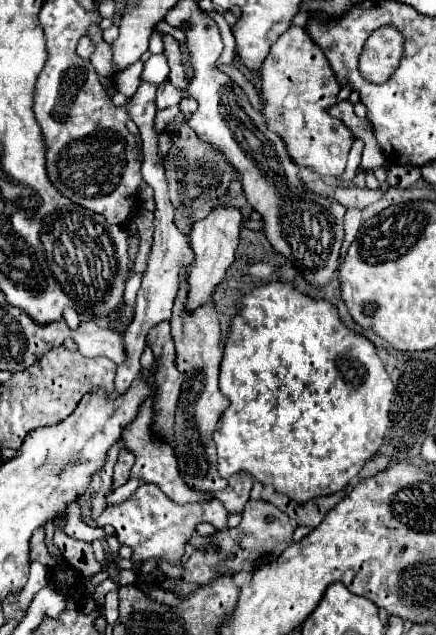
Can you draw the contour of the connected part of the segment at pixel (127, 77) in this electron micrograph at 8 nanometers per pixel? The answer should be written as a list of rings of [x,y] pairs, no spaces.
[[[138,60],[123,71],[119,72],[116,76],[118,91],[124,94],[127,98],[131,98],[141,83],[142,71],[143,62]]]

